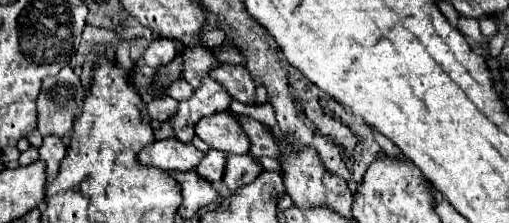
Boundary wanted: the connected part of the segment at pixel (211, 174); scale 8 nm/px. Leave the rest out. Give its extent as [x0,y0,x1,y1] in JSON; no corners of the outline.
[196,150,226,182]

